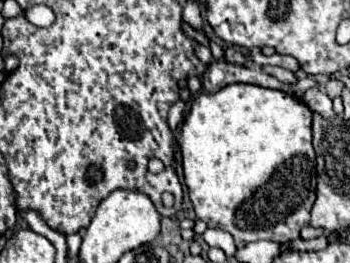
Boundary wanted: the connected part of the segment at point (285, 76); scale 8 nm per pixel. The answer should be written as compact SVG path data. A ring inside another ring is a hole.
M263 66L263 72L275 76L283 84L295 84L295 80L297 80L297 76L291 70L285 70L285 68L279 68L279 66Z

